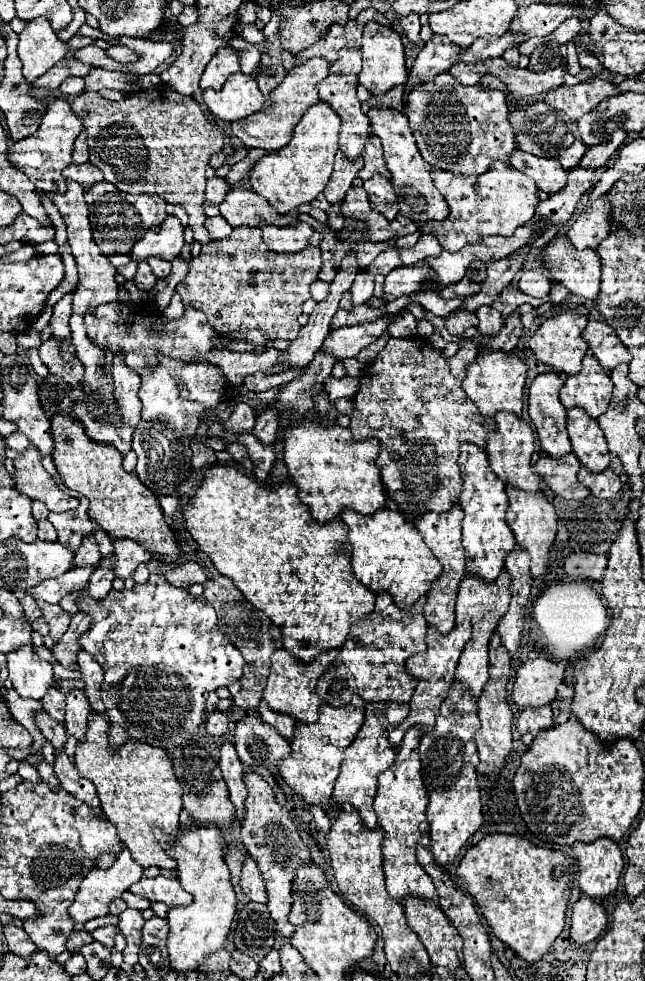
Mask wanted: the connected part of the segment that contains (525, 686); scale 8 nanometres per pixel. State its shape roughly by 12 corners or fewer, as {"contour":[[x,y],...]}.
{"contour":[[526,660],[512,688],[520,708],[546,706],[556,698],[566,662]]}

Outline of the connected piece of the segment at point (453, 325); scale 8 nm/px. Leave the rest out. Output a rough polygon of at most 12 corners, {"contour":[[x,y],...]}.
{"contour":[[456,312],[448,318],[450,334],[460,336],[466,328],[476,326],[474,312]]}

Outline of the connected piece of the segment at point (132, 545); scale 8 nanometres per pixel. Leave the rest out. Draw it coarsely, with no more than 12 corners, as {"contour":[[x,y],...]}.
{"contour":[[114,540],[116,578],[128,578],[152,552],[136,540]]}

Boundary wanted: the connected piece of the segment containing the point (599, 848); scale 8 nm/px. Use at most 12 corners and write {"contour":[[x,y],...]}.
{"contour":[[574,842],[582,894],[616,890],[626,864],[618,842]]}

